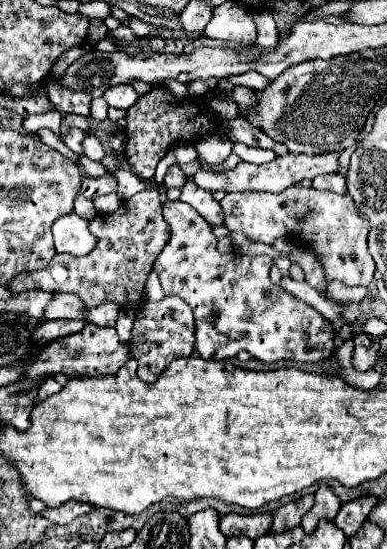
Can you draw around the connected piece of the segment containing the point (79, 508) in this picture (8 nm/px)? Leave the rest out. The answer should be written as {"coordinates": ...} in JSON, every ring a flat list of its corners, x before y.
{"coordinates":[[68,501,56,509,44,509,40,515,46,517,48,521,56,523,56,525,66,525,70,523,72,519,80,517,80,515,86,515,90,513,94,507,88,507,88,503,76,503,76,501]]}

